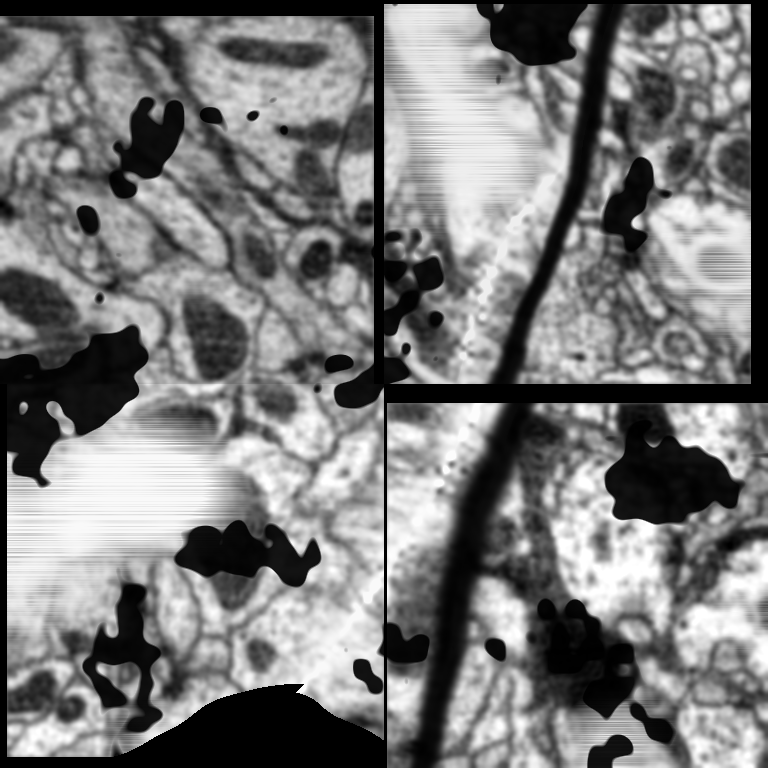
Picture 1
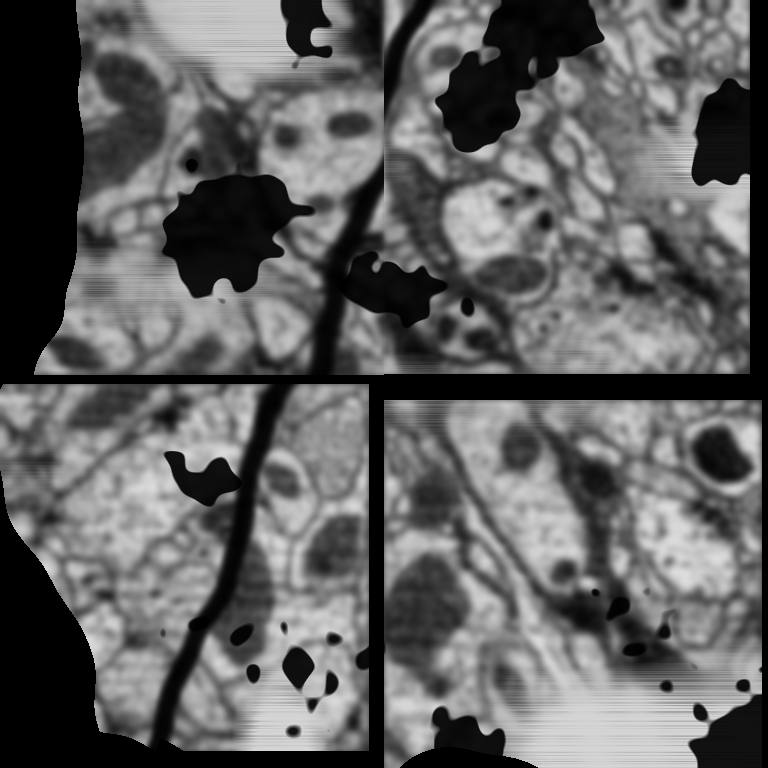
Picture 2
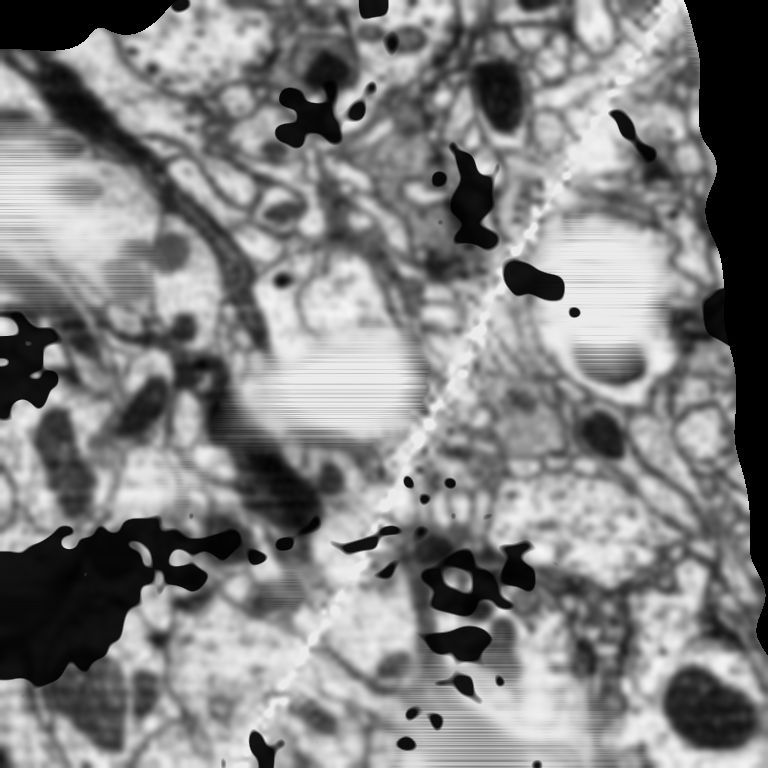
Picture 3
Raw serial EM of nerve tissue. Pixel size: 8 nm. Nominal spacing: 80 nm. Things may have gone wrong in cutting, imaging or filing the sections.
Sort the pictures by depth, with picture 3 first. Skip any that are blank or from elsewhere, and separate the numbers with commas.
3, 1, 2

